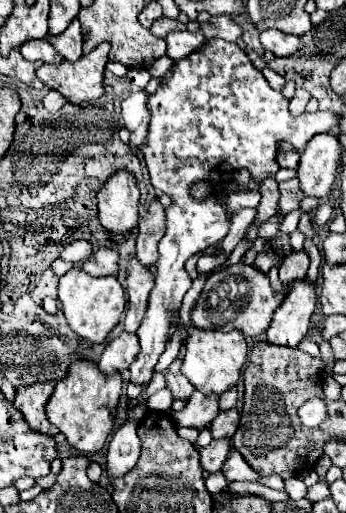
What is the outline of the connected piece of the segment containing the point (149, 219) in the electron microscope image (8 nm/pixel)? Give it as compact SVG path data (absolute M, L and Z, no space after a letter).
M151 202L147 214L139 220L137 232L137 260L151 268L157 262L157 244L165 232L165 208L161 202Z

